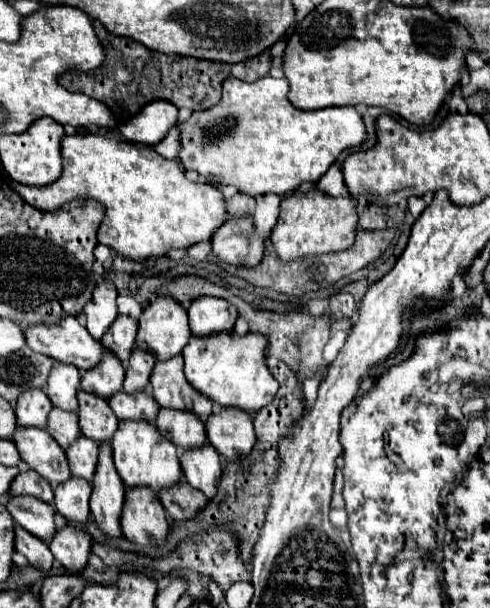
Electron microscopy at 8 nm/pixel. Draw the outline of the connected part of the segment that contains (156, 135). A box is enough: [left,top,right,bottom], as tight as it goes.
[119,100,177,146]

